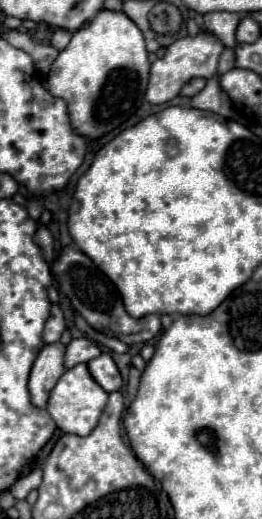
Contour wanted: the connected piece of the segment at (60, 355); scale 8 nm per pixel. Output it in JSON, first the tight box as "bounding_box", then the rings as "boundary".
{"bounding_box":[28,342,64,408],"boundary":[[[60,342],[48,344],[40,350],[28,380],[30,400],[36,408],[46,408],[54,384],[64,374],[64,346]]]}

